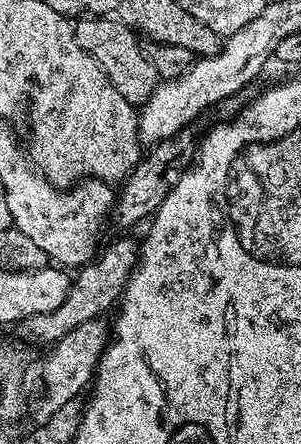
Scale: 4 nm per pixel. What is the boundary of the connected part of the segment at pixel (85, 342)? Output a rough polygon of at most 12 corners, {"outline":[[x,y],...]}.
{"outline":[[103,318],[51,346],[37,420],[93,382],[110,343]]}

